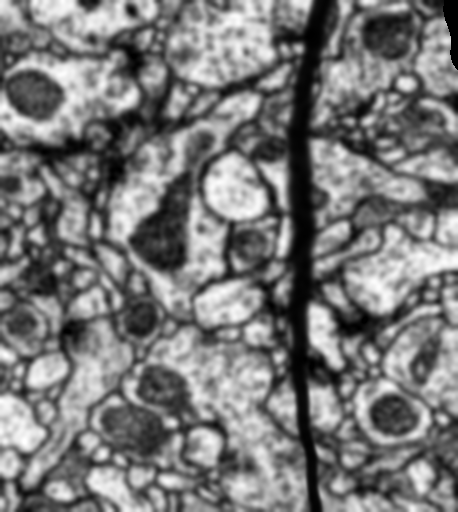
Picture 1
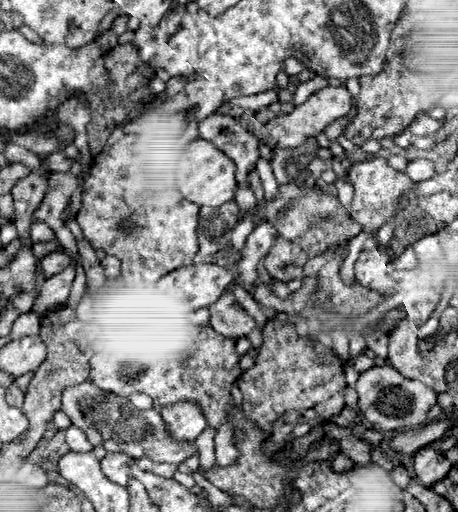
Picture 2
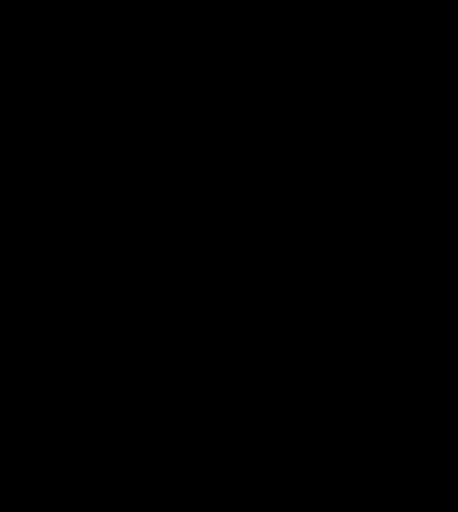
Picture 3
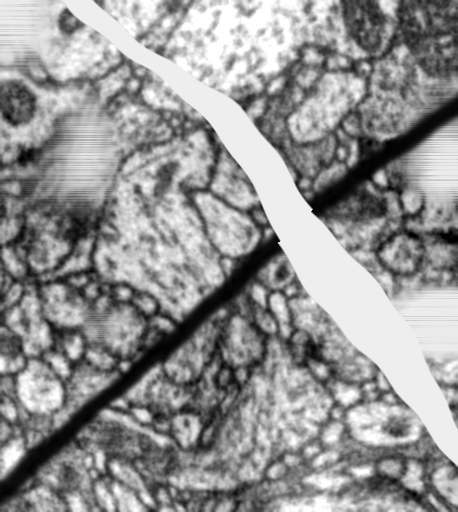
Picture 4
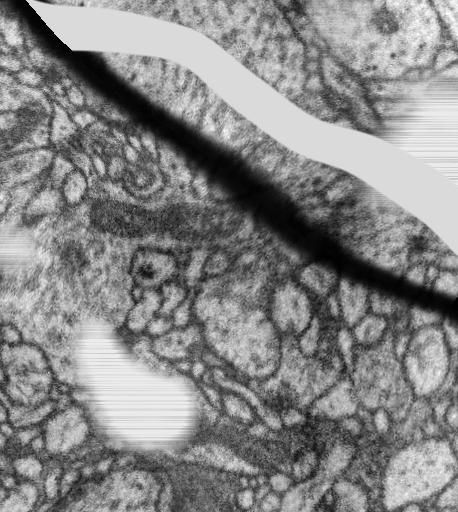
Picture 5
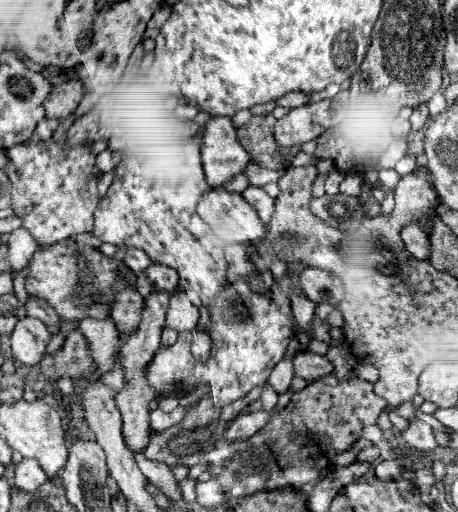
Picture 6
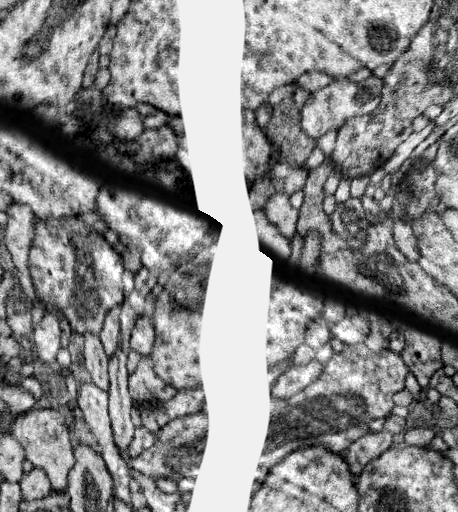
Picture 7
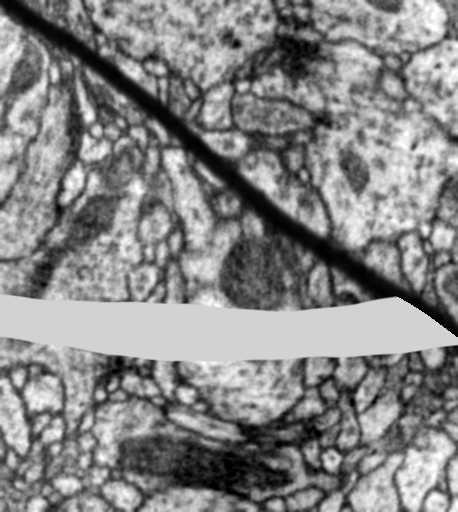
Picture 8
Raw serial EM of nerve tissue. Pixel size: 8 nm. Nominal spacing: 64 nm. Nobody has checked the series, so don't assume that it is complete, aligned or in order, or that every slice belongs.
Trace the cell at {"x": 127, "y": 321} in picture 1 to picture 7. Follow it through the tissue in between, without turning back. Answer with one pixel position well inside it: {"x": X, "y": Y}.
{"x": 143, "y": 282}

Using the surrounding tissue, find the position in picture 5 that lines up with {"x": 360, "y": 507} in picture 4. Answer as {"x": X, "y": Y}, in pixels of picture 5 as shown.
{"x": 93, "y": 504}

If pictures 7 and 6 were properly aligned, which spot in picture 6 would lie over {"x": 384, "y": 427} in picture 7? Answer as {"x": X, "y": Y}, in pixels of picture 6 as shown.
{"x": 357, "y": 459}

